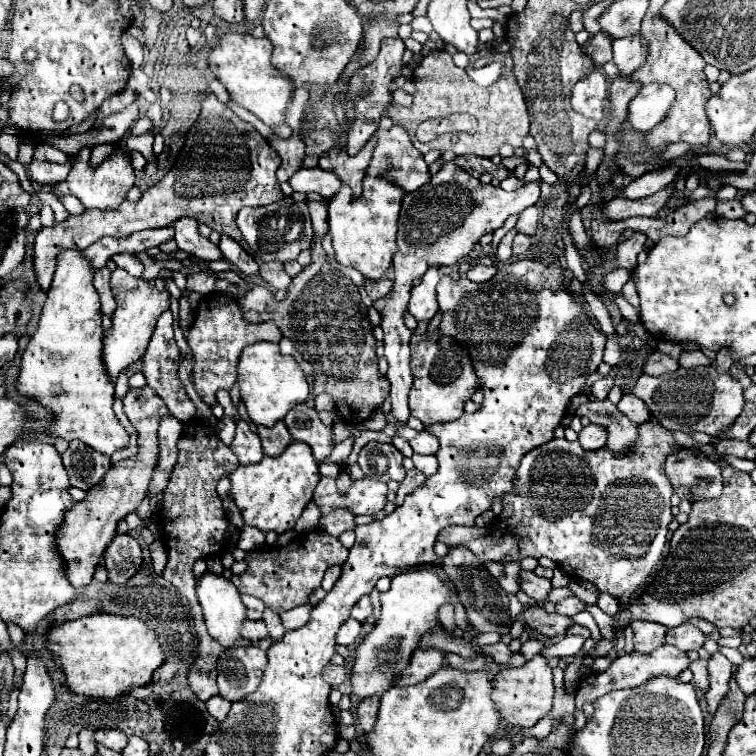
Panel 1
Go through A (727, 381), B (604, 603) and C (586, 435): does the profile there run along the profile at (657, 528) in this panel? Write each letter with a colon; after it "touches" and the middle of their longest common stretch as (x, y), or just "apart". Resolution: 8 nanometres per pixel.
A: touches (664, 427)
B: touches (609, 593)
C: touches (588, 449)

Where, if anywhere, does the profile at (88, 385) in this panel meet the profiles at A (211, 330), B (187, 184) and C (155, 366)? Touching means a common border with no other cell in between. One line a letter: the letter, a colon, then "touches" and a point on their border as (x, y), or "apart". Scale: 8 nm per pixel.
A: apart
B: touches (57, 258)
C: apart

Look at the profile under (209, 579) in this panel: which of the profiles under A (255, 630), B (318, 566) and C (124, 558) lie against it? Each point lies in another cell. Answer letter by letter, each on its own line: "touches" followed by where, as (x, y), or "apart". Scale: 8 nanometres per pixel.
A: touches (242, 627)
B: touches (235, 586)
C: apart

